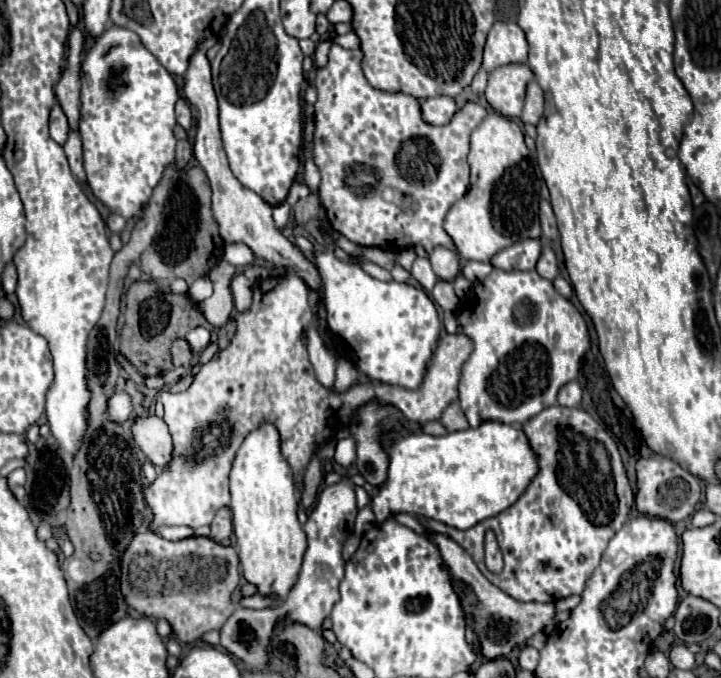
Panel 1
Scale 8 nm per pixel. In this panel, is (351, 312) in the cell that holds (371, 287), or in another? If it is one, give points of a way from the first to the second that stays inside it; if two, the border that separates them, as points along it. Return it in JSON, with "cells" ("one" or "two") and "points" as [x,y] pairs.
{"cells":"one","points":[[357,298]]}

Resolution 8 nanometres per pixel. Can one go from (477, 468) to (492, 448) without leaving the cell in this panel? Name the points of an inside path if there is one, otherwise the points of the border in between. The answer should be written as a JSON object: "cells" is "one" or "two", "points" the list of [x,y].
{"cells":"one","points":[[483,458]]}

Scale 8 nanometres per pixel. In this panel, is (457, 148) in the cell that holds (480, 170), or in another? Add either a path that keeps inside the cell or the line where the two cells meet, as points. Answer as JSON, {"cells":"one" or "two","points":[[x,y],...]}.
{"cells":"two","points":[[447,214],[451,206],[458,202],[469,189],[470,166],[468,157],[471,134],[477,129],[477,126],[481,125],[489,110]]}

